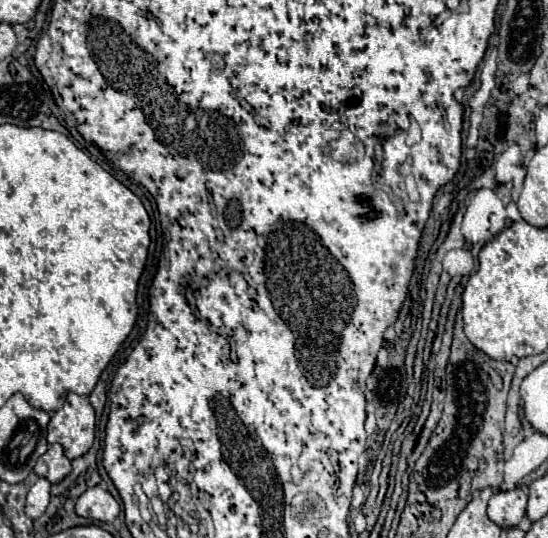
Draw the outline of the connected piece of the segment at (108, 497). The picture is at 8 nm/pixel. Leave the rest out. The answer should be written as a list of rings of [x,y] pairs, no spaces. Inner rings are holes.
[[[100,486],[88,488],[76,502],[78,516],[94,518],[100,522],[114,522],[118,512],[120,512],[120,506],[114,500],[114,496],[108,490],[102,490]]]

